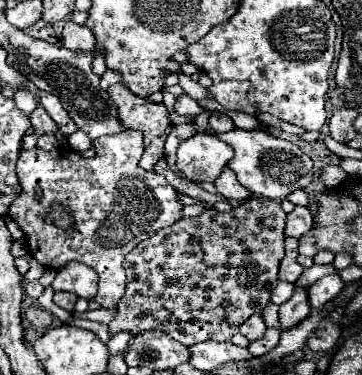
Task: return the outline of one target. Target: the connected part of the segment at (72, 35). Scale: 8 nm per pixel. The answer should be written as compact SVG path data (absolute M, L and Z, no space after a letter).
M71 20L65 22L63 32L61 32L61 42L65 48L73 52L81 50L95 50L95 36L85 24L75 24Z

